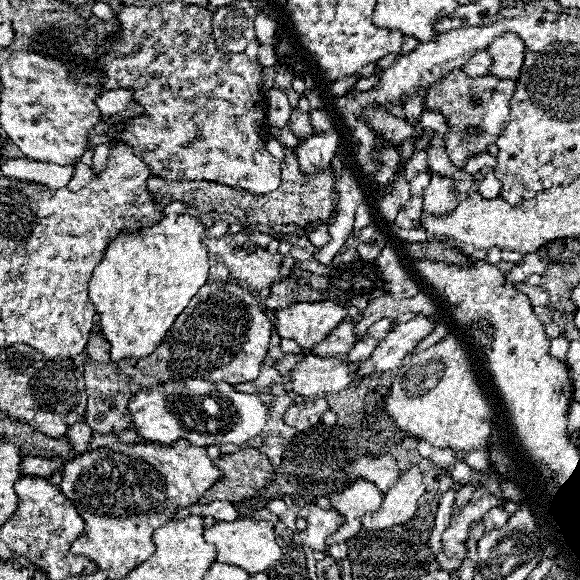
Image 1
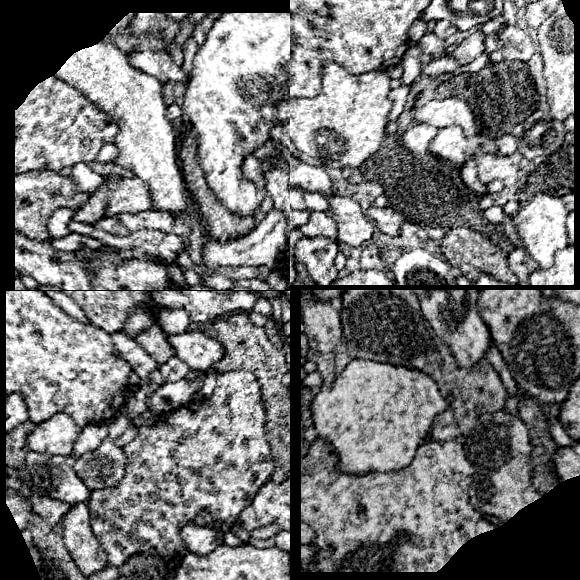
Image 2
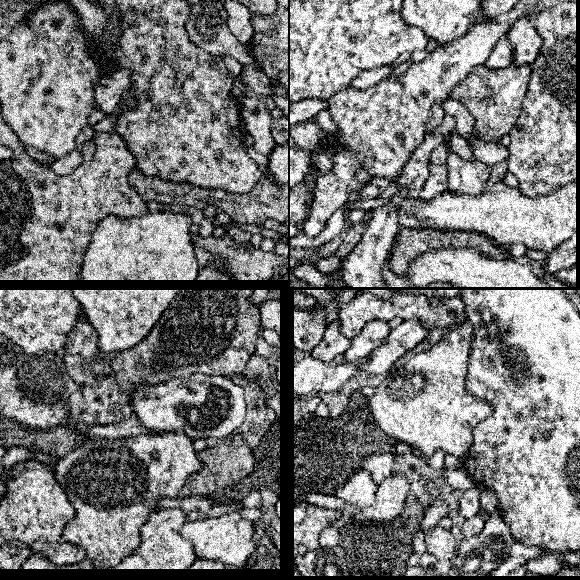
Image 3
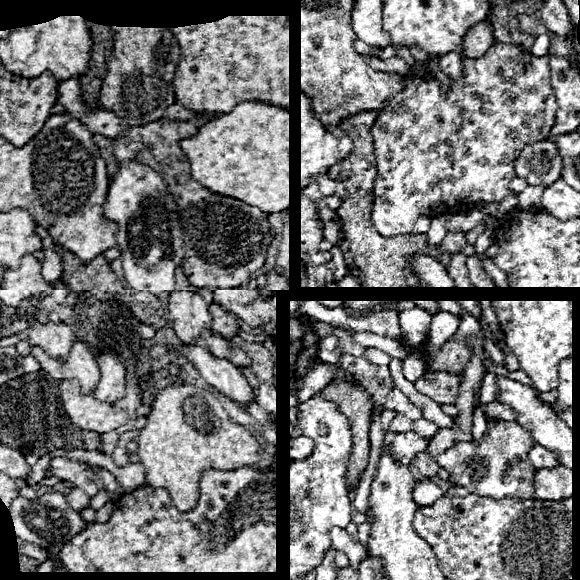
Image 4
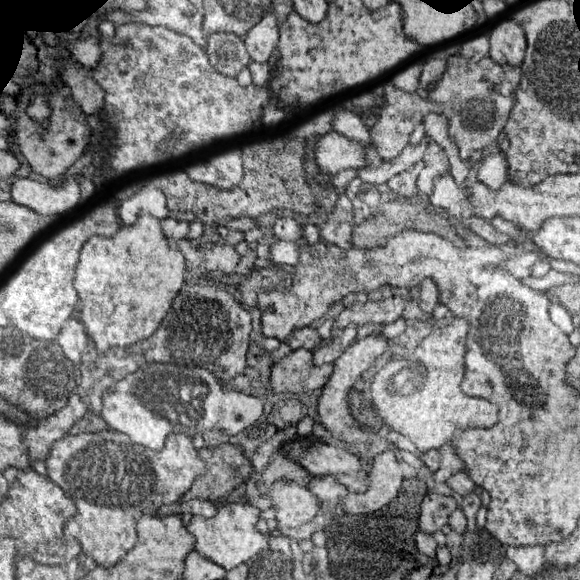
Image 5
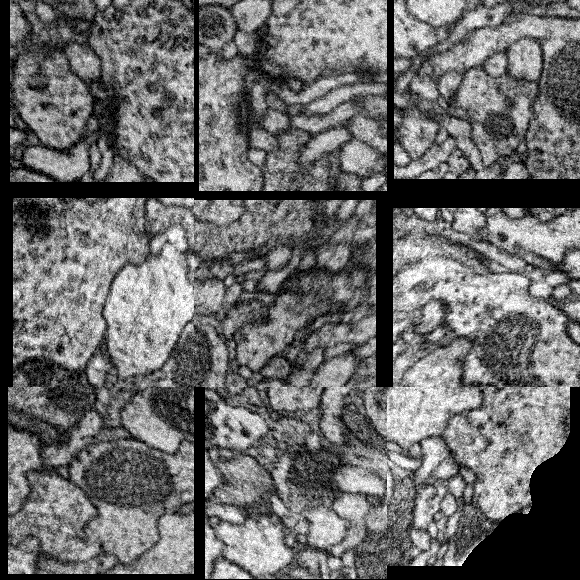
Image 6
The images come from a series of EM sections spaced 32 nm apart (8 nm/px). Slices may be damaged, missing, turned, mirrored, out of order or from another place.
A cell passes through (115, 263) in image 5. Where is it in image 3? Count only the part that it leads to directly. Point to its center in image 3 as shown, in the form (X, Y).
(136, 271)

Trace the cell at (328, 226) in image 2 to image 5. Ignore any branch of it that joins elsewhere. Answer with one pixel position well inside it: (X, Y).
(307, 339)

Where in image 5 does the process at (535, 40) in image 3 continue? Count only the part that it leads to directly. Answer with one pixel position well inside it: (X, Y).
(507, 44)

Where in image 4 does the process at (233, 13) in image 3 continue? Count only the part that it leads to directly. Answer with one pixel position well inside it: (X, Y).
(529, 200)

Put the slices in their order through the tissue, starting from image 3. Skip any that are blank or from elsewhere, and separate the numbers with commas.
3, 2, 1, 4, 6, 5

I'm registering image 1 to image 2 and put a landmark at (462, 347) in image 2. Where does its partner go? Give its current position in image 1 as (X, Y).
(157, 405)

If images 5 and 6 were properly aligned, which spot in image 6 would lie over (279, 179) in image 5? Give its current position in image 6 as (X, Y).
(281, 208)

